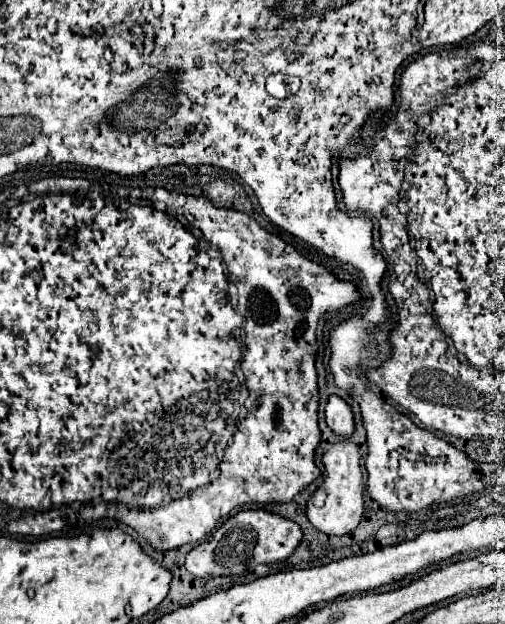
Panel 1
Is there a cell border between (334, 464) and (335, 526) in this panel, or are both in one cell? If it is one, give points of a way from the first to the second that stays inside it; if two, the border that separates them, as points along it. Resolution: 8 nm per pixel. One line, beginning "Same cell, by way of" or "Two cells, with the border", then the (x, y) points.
Same cell, by way of (333, 495)

